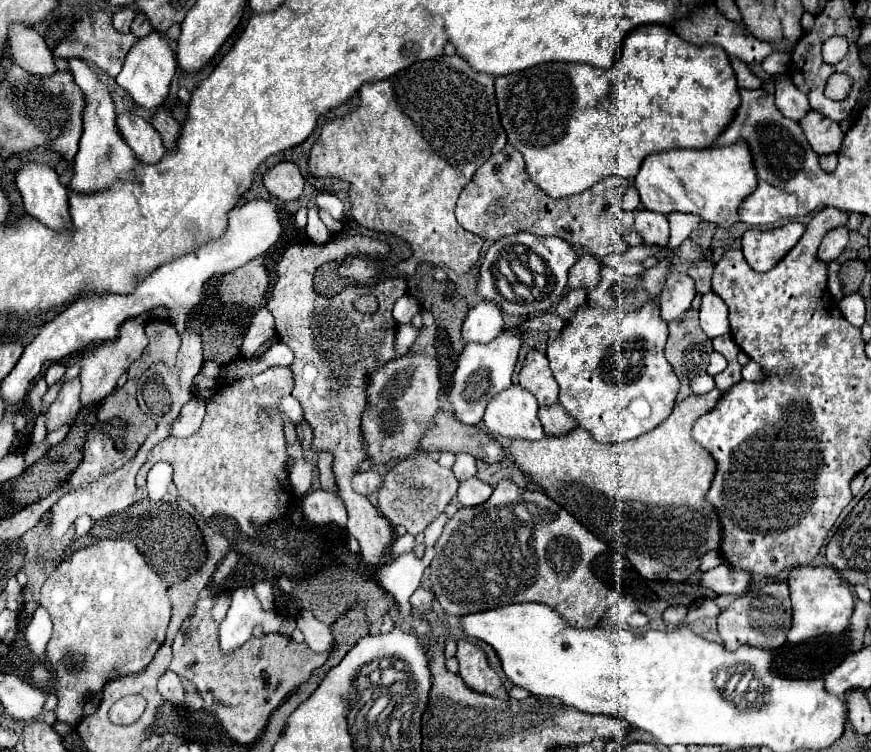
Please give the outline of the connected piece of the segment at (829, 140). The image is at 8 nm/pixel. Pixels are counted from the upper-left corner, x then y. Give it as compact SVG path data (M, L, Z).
M812 110L806 114L800 126L816 154L836 154L840 150L844 134L834 120L824 118L822 114Z

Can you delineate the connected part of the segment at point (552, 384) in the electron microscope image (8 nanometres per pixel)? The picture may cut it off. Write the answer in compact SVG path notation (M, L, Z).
M532 350L524 360L518 380L524 390L536 396L540 406L552 406L558 402L558 384L552 376L546 354Z

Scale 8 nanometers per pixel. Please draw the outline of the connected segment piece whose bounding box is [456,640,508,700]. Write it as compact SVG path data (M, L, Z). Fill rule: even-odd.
M460 640L456 660L460 664L458 674L462 676L462 680L468 688L482 692L482 694L488 694L488 696L502 698L502 700L508 698L508 692L502 686L502 680L490 668L490 664L486 662L486 654L478 646L474 646L472 642Z

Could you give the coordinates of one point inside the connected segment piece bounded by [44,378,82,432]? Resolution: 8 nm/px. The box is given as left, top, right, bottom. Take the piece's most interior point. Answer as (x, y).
(65, 407)

